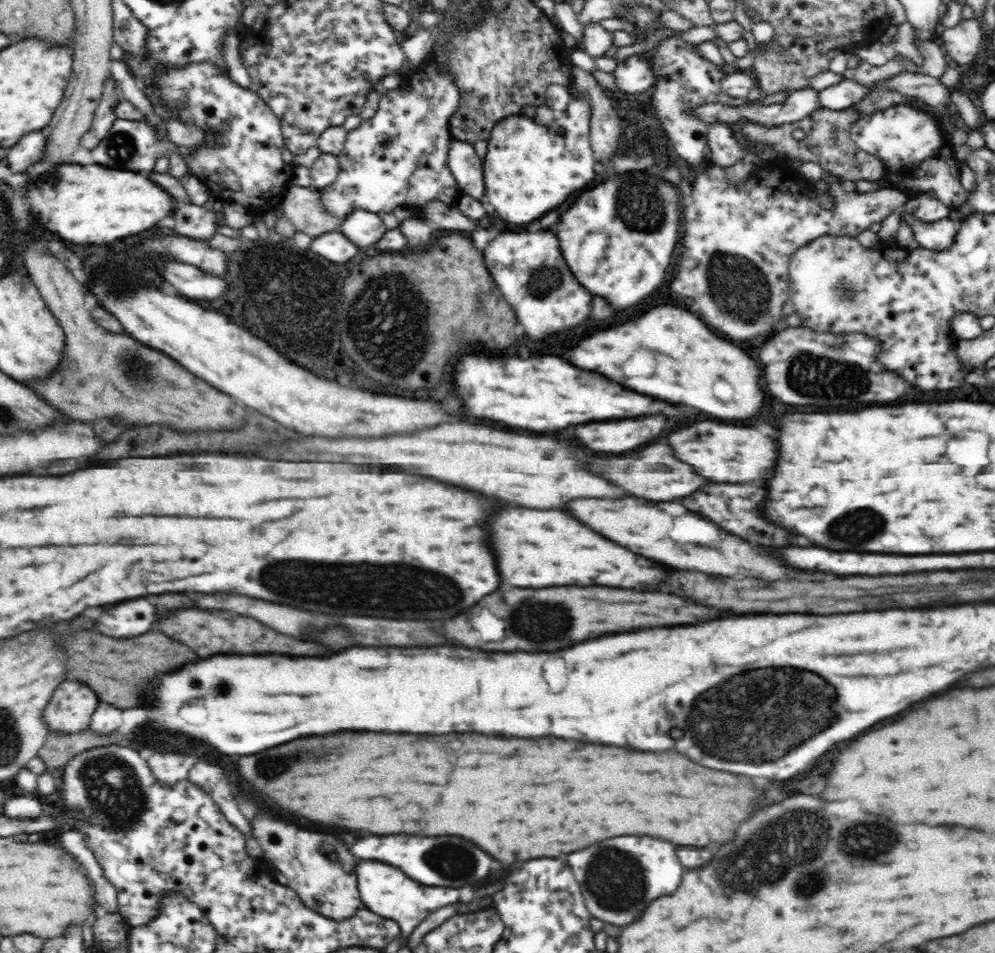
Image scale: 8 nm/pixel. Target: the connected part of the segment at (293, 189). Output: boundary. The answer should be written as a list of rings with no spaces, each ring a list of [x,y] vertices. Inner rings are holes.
[[[289,183],[282,199],[283,211],[296,231],[311,239],[338,230],[341,222],[320,201],[321,189]]]

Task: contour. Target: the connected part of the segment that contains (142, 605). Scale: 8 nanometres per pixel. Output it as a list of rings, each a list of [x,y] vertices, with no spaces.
[[[132,600],[118,608],[112,608],[104,612],[98,618],[98,632],[110,637],[130,638],[140,636],[148,630],[152,630],[154,624],[154,606],[148,604],[148,600]]]

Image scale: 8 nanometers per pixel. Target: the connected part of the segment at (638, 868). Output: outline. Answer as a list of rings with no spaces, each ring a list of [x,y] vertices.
[[[620,836],[604,840],[586,850],[568,854],[568,864],[572,866],[591,918],[614,926],[630,924],[650,900],[676,892],[684,872],[676,856],[676,846],[650,836]]]

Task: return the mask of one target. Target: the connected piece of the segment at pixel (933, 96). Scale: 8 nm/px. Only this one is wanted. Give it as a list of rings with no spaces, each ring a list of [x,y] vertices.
[[[903,73],[890,77],[887,86],[904,95],[914,96],[926,104],[942,106],[950,100],[950,89],[937,78],[926,74]]]

